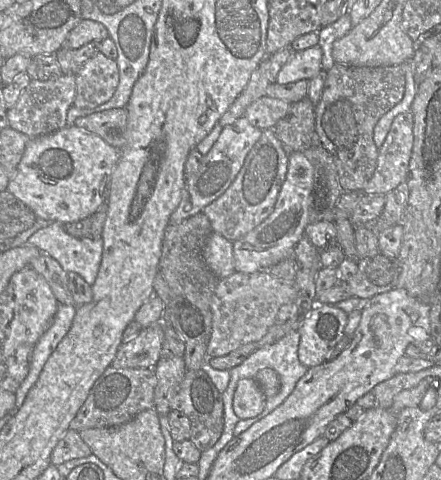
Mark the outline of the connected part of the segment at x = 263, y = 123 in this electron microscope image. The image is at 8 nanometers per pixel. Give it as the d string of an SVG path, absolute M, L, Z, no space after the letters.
M262 96L249 105L243 114L250 124L261 129L274 129L277 121L284 117L291 104L285 100Z

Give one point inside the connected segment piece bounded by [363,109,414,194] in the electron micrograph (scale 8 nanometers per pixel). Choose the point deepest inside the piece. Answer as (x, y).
(394, 155)

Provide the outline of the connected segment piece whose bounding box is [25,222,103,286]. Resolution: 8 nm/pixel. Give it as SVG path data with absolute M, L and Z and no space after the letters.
M54 222L45 227L45 231L37 233L33 237L29 237L27 243L37 247L43 254L47 254L55 259L61 267L66 271L79 274L90 286L92 286L97 278L100 268L103 252L102 238L75 238L69 235L64 227L65 224Z

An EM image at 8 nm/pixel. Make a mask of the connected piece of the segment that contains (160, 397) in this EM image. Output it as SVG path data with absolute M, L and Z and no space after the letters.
M183 357L160 358L154 367L156 376L154 408L158 415L167 415L171 410L170 400L181 383L186 370Z

